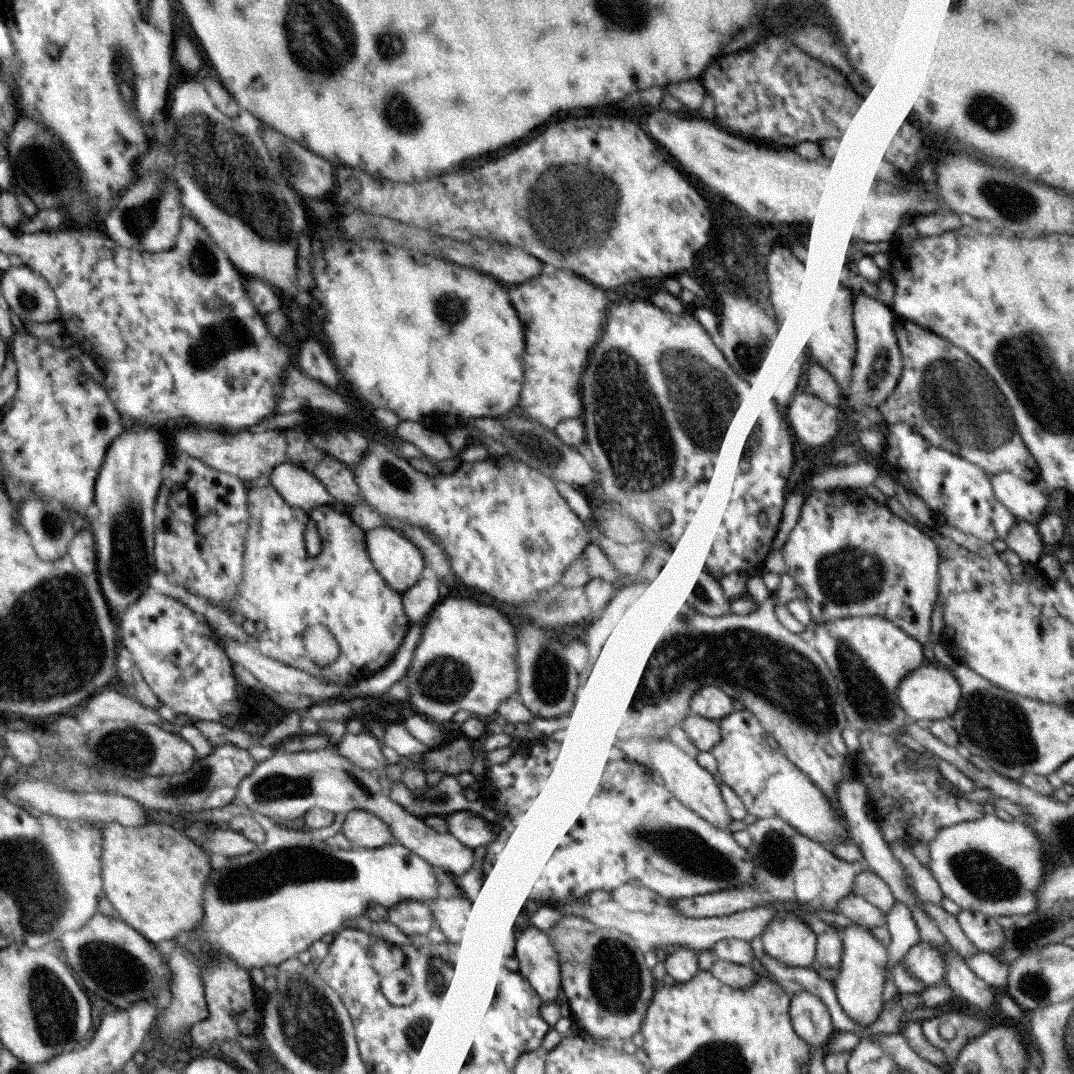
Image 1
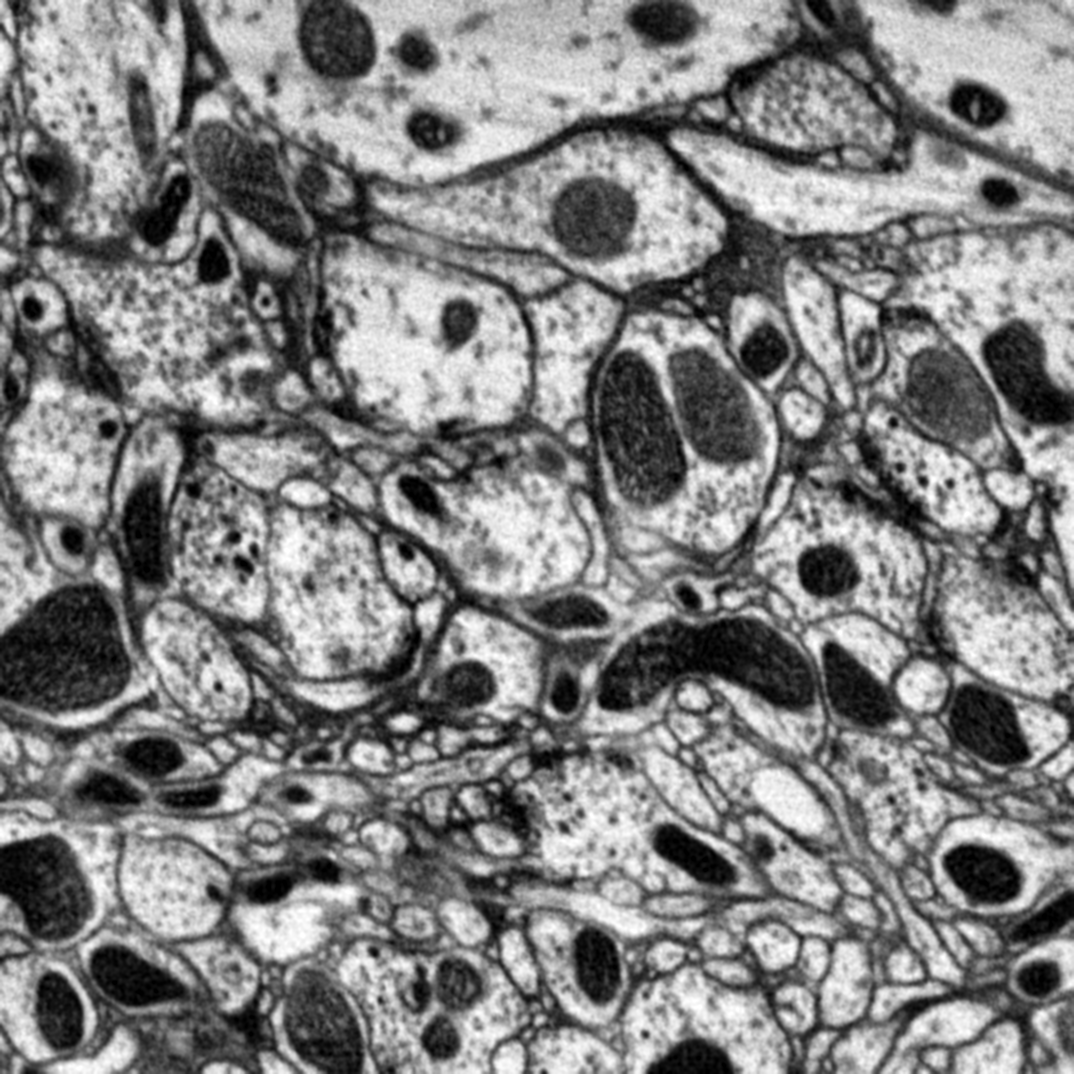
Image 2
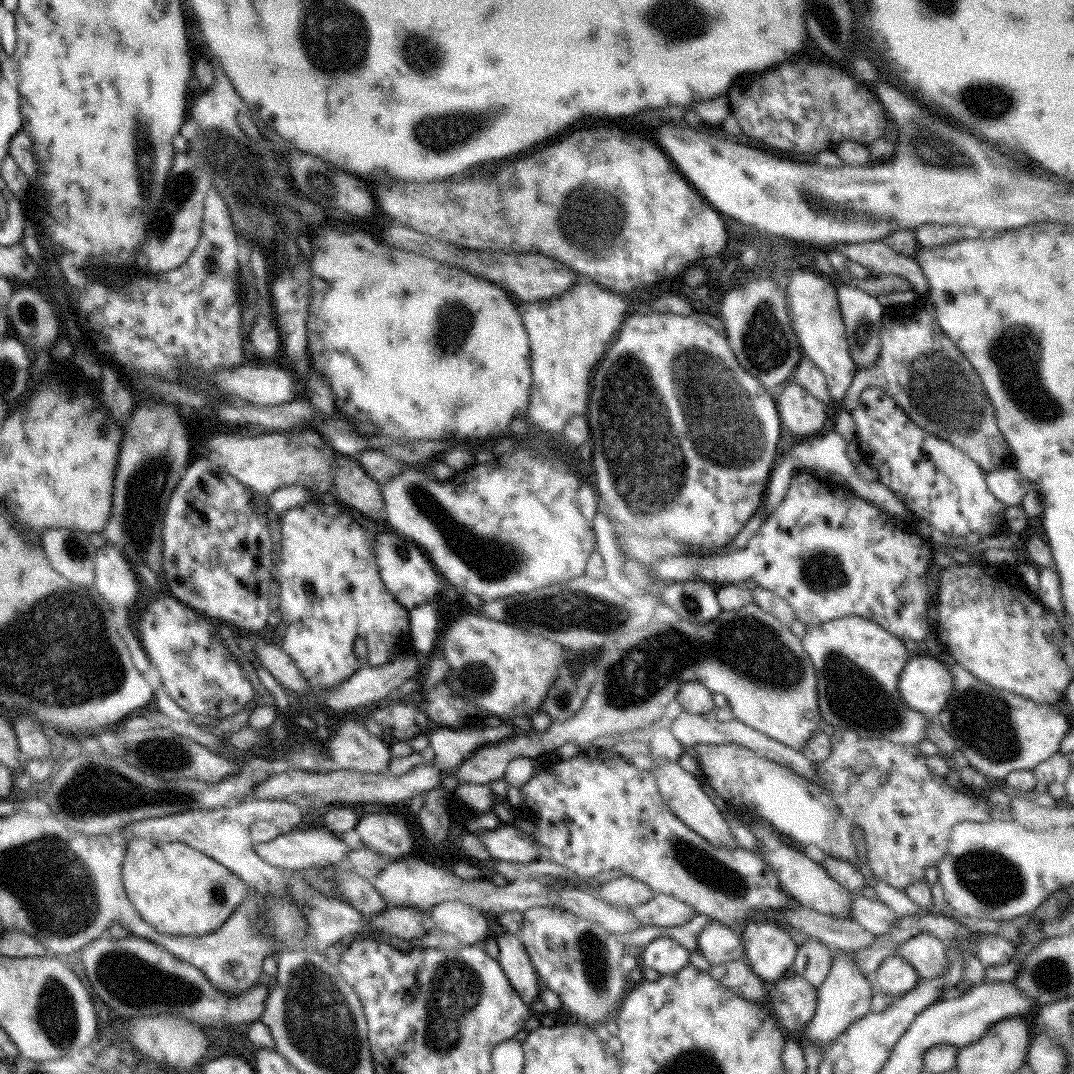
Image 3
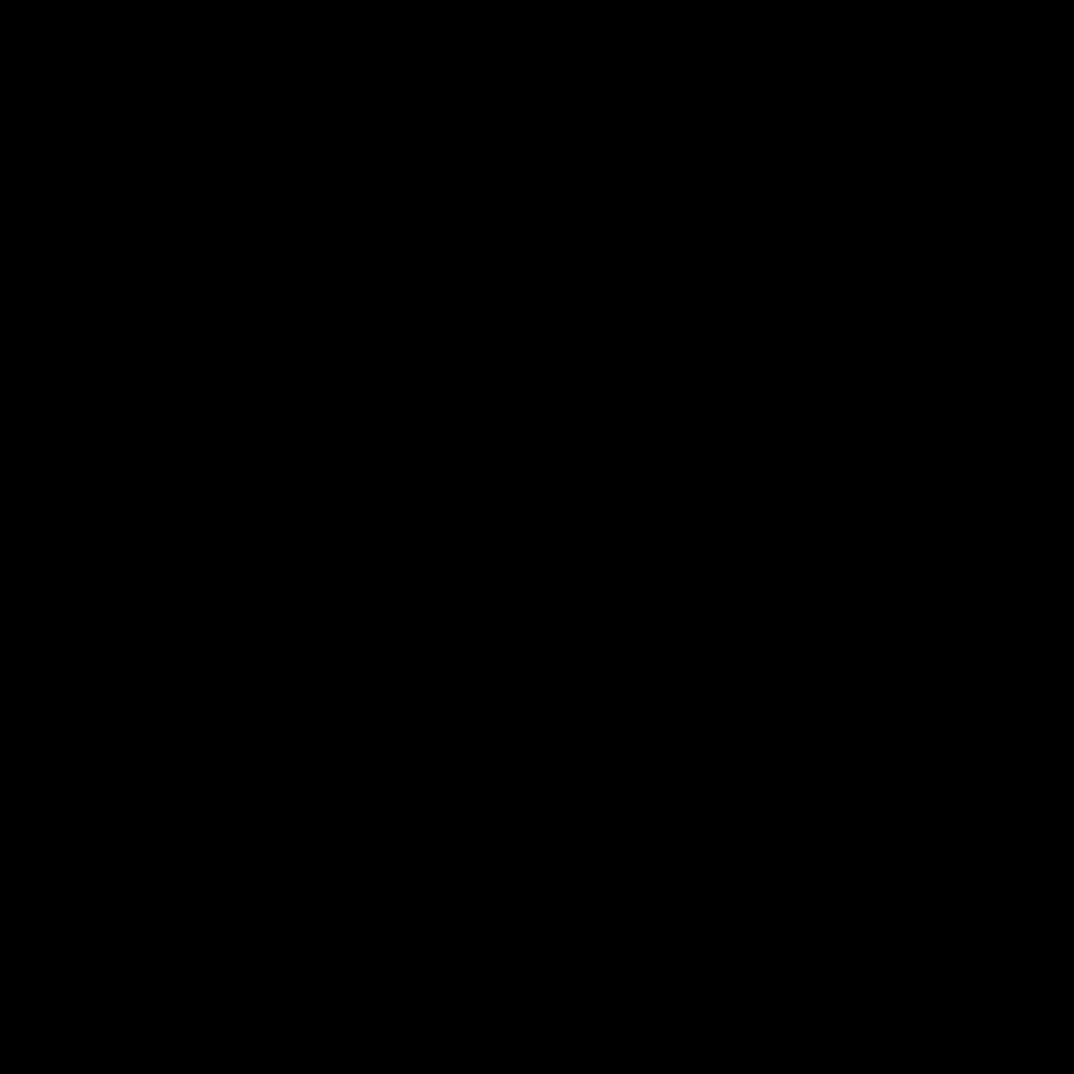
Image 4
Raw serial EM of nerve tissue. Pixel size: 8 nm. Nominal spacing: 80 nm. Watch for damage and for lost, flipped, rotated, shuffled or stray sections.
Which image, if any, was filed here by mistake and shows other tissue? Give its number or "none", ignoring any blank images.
none

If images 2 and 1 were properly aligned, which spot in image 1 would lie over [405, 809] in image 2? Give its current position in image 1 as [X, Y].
[389, 801]

